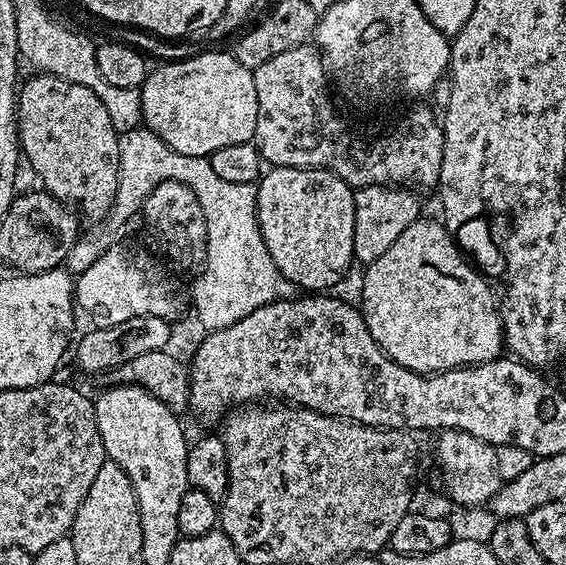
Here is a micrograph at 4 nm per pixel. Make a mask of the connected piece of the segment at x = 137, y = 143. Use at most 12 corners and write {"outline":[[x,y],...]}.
{"outline":[[153,130],[119,139],[109,221],[163,181],[205,211],[207,256],[189,301],[204,330],[296,296],[257,219],[257,188]]}

